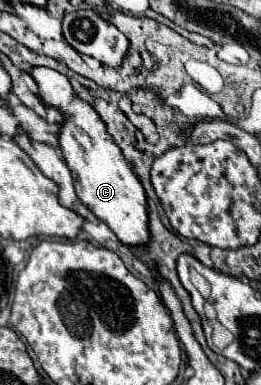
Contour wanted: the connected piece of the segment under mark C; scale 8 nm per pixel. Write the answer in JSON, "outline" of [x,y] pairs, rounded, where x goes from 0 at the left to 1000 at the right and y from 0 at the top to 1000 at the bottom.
{"outline":[[[126,174],[111,184],[149,231],[149,257],[165,278],[203,278],[241,299],[234,340],[226,340],[226,387],[280,449],[287,496],[310,522],[349,543],[349,553],[418,584],[418,595],[456,616],[479,636],[548,636],[571,626],[563,595],[563,506],[502,444],[471,392],[418,351],[410,325],[356,273],[303,257],[264,205],[188,174]]]}

